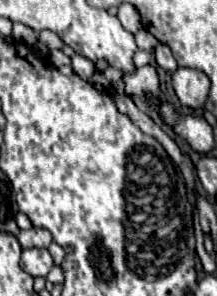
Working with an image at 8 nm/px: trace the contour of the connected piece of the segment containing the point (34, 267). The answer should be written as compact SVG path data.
M29 248L23 250L21 268L31 276L47 276L47 272L53 268L53 258L45 248Z

